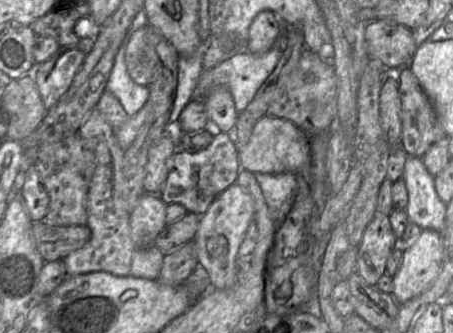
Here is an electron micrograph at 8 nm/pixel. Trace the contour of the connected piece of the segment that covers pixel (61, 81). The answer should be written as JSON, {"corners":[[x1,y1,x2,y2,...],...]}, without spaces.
{"corners":[[81,39,76,46,61,47,50,59,35,66,32,74,46,110,69,89,95,39]]}

